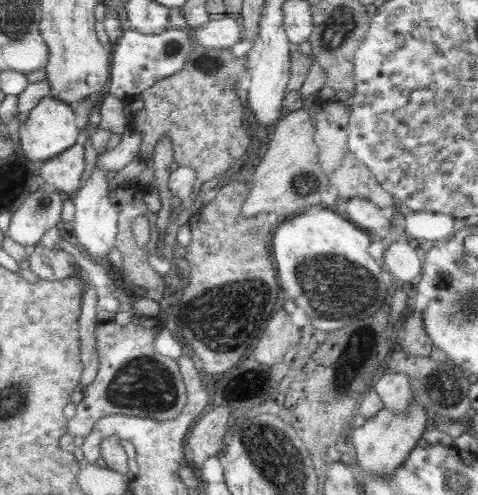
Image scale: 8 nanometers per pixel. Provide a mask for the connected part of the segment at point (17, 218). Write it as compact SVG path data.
M44 188L30 196L13 212L8 235L22 246L32 246L61 221L62 200L58 190L46 192Z

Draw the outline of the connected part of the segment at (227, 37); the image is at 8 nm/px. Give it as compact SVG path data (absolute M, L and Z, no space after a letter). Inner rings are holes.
M230 17L211 19L198 29L191 30L191 36L197 44L206 48L231 48L241 41L243 25Z

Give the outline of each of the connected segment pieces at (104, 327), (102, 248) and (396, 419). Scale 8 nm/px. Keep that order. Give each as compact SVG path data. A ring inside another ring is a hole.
M134 315L126 326L119 326L114 321L96 326L96 344L99 369L95 379L85 387L85 395L76 408L76 415L67 421L67 433L70 436L86 438L100 418L112 414L150 417L154 420L170 420L176 417L186 406L188 392L183 383L177 361L169 356L156 352L154 340L158 332L164 328L164 323L158 318Z
M96 168L84 185L72 195L75 206L75 217L73 221L73 231L76 240L87 250L92 259L98 257L108 258L108 254L115 246L117 239L117 210L110 202L108 180L106 174L108 170Z
M416 401L404 414L394 414L383 407L378 414L366 419L362 426L354 428L349 433L353 440L351 452L364 473L383 477L402 466L412 448L422 438L427 425L426 418L424 408Z

